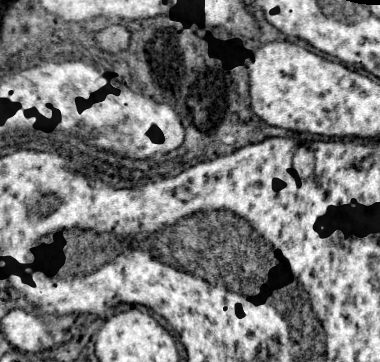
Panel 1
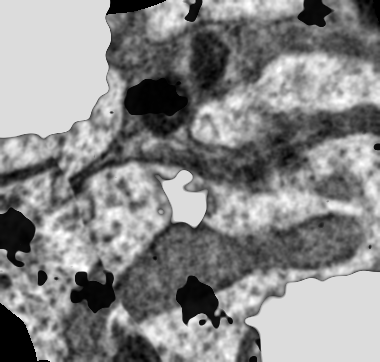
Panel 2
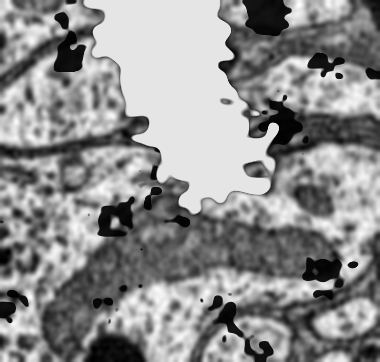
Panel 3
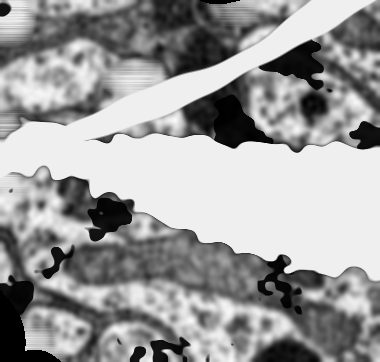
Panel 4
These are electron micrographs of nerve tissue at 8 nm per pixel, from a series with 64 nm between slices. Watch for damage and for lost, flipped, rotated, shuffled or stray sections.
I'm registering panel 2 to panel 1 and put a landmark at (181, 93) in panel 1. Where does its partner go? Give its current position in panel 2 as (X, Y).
(193, 93)

